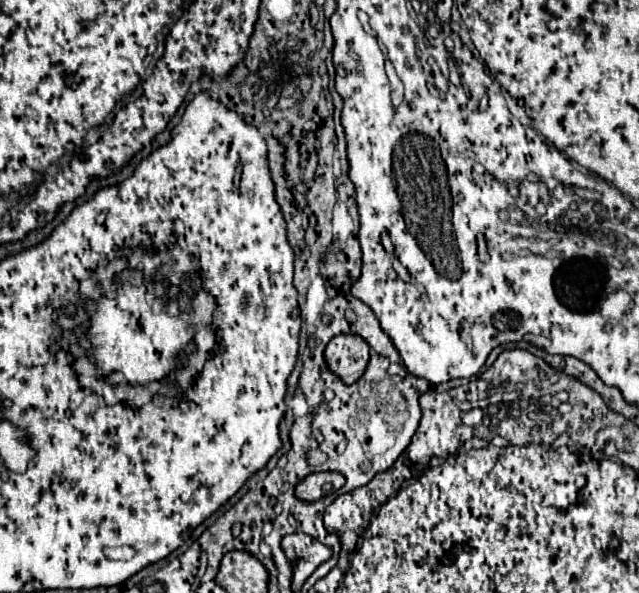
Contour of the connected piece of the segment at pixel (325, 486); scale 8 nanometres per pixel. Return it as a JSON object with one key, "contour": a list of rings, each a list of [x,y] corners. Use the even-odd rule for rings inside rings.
{"contour":[[[320,471],[320,473],[312,473],[312,475],[304,477],[296,485],[294,493],[302,501],[318,501],[318,499],[326,497],[328,493],[338,491],[344,483],[346,483],[346,479],[344,479],[342,473],[336,473],[336,471]]]}

